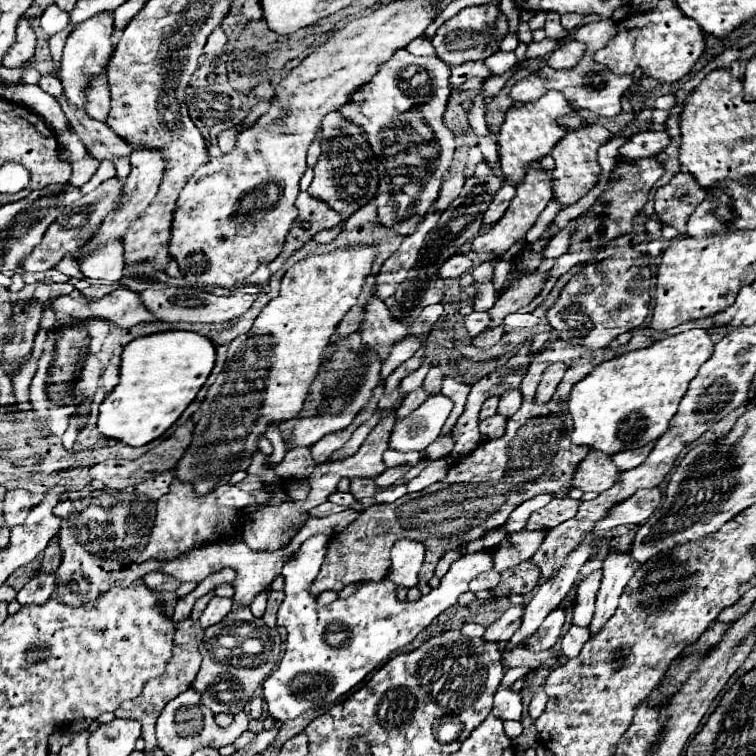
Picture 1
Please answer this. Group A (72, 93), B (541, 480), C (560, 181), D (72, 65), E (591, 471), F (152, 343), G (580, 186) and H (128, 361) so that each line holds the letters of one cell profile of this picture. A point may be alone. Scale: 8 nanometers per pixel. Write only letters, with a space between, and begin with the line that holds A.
A D
B
C G
E
F H

